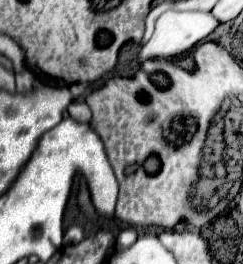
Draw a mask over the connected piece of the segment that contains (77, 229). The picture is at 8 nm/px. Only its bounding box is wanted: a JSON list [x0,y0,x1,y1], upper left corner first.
[63,224,83,244]

